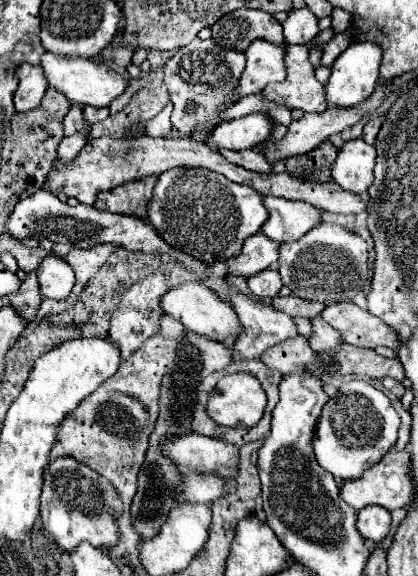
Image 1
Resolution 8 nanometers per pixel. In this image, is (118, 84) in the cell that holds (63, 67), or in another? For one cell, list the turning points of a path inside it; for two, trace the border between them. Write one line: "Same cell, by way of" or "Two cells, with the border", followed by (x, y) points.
Same cell, by way of (75, 77)

